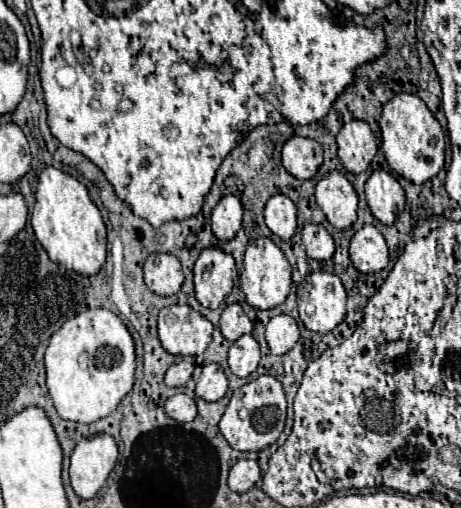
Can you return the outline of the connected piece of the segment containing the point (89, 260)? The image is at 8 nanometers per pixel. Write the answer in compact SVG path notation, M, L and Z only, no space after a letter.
M49 166L39 174L35 200L37 202L31 214L31 226L49 258L75 272L89 276L97 274L107 256L107 232L103 216L91 200L87 186L71 174Z

